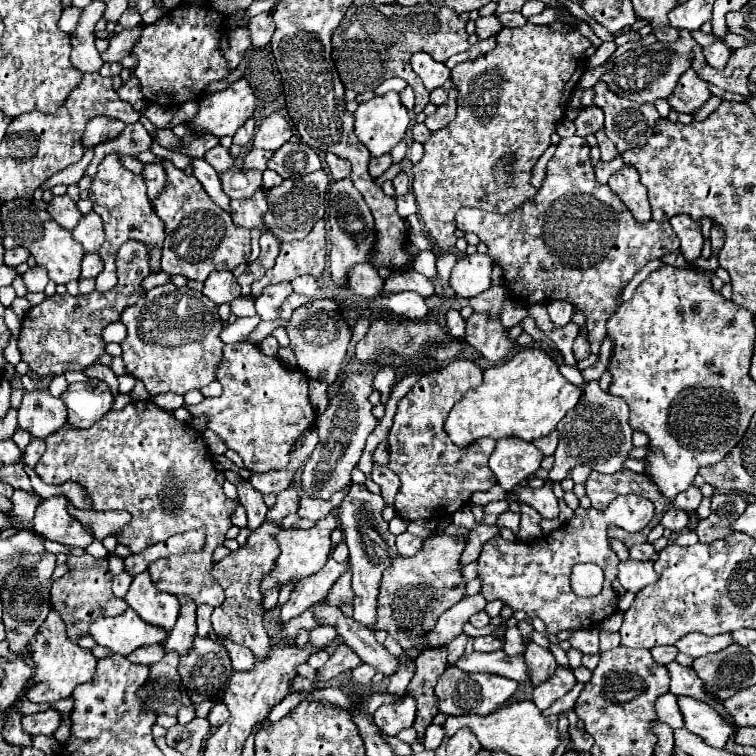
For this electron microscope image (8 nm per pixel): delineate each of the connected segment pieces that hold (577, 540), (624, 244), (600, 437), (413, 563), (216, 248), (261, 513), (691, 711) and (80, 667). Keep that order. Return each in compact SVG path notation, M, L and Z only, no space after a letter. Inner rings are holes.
M618 495L604 511L594 507L576 509L574 519L560 529L542 535L538 541L504 541L502 537L490 539L478 557L478 575L482 577L480 593L486 601L502 599L512 611L536 613L548 627L548 633L568 629L590 629L600 625L606 617L616 613L616 593L612 581L618 575L618 555L612 551L607 537L610 525L624 527L624 531L644 529L654 515L654 505L642 495ZM576 563L596 563L604 571L604 587L594 597L580 597L570 587L570 573Z
M568 137L560 141L554 157L548 161L542 189L532 199L528 199L520 211L500 215L464 207L456 215L456 225L464 233L476 233L480 241L488 245L488 253L492 259L500 261L504 271L504 285L512 291L514 297L522 299L524 303L546 303L562 299L584 307L584 311L588 311L590 337L600 337L600 343L596 345L602 345L602 339L606 337L606 321L614 315L618 297L634 273L638 273L648 261L662 259L666 253L674 253L680 247L670 223L638 223L622 199L616 197L608 185L596 181L590 161L590 145L584 141L584 137Z
M590 381L582 385L584 395L580 403L570 409L564 419L558 423L560 441L554 453L554 467L552 467L552 481L562 481L568 477L568 471L576 465L588 465L590 469L602 473L616 473L624 467L628 453L634 449L628 425L628 405L620 397L612 397L610 393L598 387L598 381Z
M432 535L426 539L422 551L414 557L398 557L384 571L378 595L378 621L374 629L384 629L392 639L396 639L404 651L408 649L432 649L422 643L438 617L452 605L464 599L466 583L462 575L460 555L466 547L464 537L456 535Z
M164 161L168 173L168 187L152 203L154 213L166 225L166 239L162 245L162 269L170 275L184 275L188 279L206 281L212 271L228 269L246 263L250 255L250 231L236 227L230 213L218 207L204 191L194 175L186 175L170 161Z
M240 477L236 487L238 487L238 501L246 507L246 513L248 513L248 529L260 527L268 511L264 503L264 495L252 487L250 479L244 479L244 477Z
M676 697L678 707L684 717L684 727L696 735L700 735L712 747L724 747L728 737L732 735L732 727L706 703L700 703L692 697Z
M50 607L46 621L40 625L36 635L30 639L28 653L32 655L32 659L36 663L36 673L32 677L32 681L36 681L36 685L26 689L26 697L34 703L52 703L52 701L70 697L78 685L94 679L98 659L92 655L90 649L82 649L80 645L74 645L68 639L66 623L62 621L60 613L54 607Z

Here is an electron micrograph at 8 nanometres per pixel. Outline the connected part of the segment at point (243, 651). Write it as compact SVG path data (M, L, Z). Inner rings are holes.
M224 639L224 647L228 649L230 659L232 659L232 667L236 671L252 671L254 669L254 655L252 655L252 651L248 651L248 647L228 643L228 639Z

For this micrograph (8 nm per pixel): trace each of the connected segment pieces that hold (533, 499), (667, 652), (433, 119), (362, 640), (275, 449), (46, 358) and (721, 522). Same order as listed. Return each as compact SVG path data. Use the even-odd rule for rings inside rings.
M546 479L542 487L530 487L530 485L516 485L512 491L508 491L508 501L518 501L524 505L530 505L536 509L544 519L556 519L558 517L558 499L552 491L552 481Z
M654 647L650 653L652 653L652 657L656 659L656 663L660 663L660 665L668 665L668 663L676 661L678 649L676 649L676 647Z
M452 85L450 93L448 93L448 101L444 105L440 105L440 109L436 109L434 115L426 117L426 127L432 131L448 127L456 119L456 99L458 99L458 89L456 89L456 85Z
M320 605L316 609L316 617L324 625L334 625L342 641L346 641L346 645L354 649L354 653L362 659L362 663L372 665L376 673L384 677L392 677L398 671L400 661L394 655L390 655L384 645L376 641L374 631L370 627L364 627L354 619L344 617L338 607L328 607L328 605Z
M236 343L224 347L224 359L220 363L220 371L216 379L224 387L220 397L208 397L198 405L184 403L184 407L192 415L204 415L208 429L212 429L230 449L234 449L242 457L248 471L266 473L266 471L288 467L296 441L308 429L312 429L316 421L316 411L312 409L312 403L308 399L308 377L294 367L290 369L276 357L264 355L254 343Z
M126 241L118 251L118 283L106 291L92 291L88 295L52 295L46 297L40 305L32 307L22 319L22 331L18 339L18 349L22 353L22 361L30 365L30 369L44 375L64 375L66 371L84 371L92 363L106 353L106 343L102 339L102 329L108 323L120 321L120 315L126 307L138 303L146 291L142 289L142 281L150 275L150 249L140 241Z
M716 493L712 495L712 513L708 519L702 519L696 525L696 535L700 543L712 543L716 539L724 539L732 533L732 523L746 509L746 499L738 493Z

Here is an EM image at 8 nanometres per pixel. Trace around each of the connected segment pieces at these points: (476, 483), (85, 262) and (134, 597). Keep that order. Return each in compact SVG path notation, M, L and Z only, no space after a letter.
M456 359L442 371L422 377L406 397L398 401L394 425L388 433L388 467L400 477L400 489L396 493L396 515L406 521L434 519L440 515L452 515L464 507L474 491L488 491L496 485L496 475L488 467L488 457L494 451L494 439L478 439L466 447L458 447L448 439L444 421L452 403L460 401L466 391L480 385L482 369L468 359Z
M86 253L82 259L82 273L80 279L94 279L102 271L102 259L98 253Z
M148 571L134 577L124 599L144 621L164 627L168 633L172 631L172 627L178 619L180 601L178 601L178 597L174 597L170 593L158 591L154 587L154 581L148 575Z

